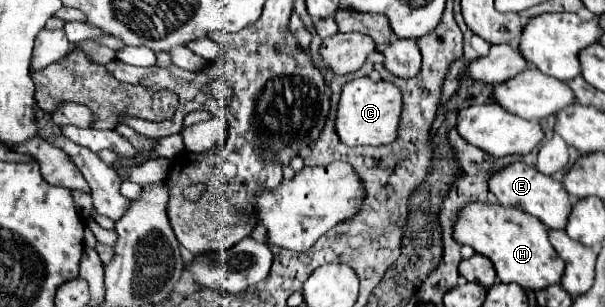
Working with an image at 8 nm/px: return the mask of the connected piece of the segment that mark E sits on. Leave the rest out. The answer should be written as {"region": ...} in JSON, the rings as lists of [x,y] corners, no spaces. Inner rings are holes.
{"region":[[[515,162],[499,170],[497,174],[491,176],[491,194],[499,200],[499,204],[519,208],[527,214],[533,214],[553,230],[565,230],[567,226],[567,220],[571,214],[571,200],[569,200],[567,190],[563,190],[561,182],[547,178],[545,174],[539,174],[539,170],[535,170],[533,166]]]}

